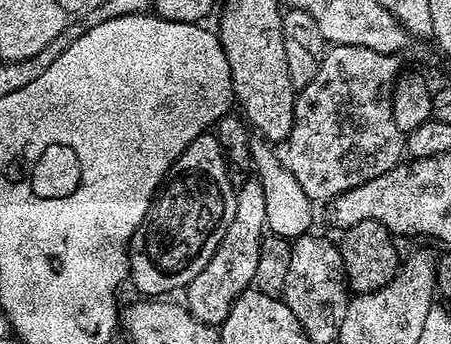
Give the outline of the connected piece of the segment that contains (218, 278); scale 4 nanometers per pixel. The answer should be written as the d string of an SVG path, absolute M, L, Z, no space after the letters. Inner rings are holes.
M252 178L236 188L234 222L226 226L222 242L214 250L210 262L188 283L186 307L198 322L218 326L224 321L233 302L253 287L255 266L258 265L260 244L266 237L265 195L259 179Z

